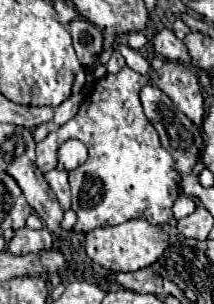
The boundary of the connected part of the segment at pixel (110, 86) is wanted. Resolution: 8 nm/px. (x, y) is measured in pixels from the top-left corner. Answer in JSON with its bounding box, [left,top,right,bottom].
[36,67,180,233]

